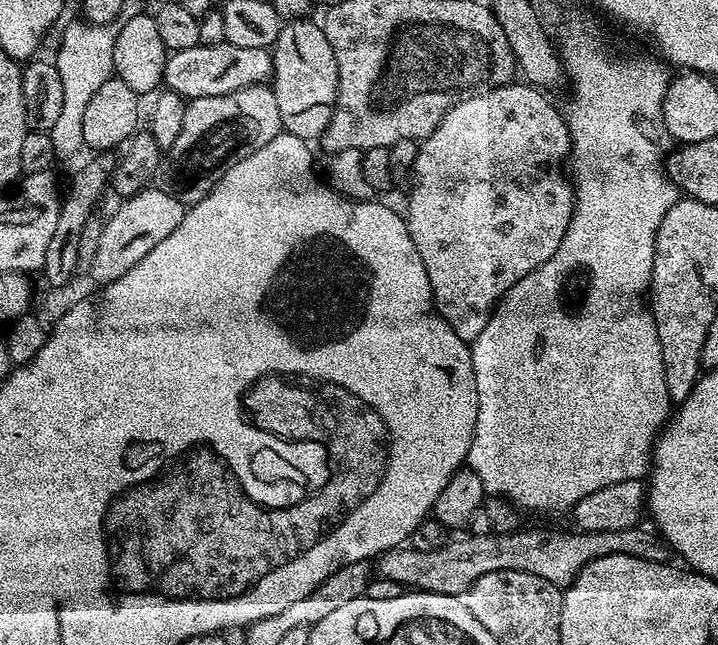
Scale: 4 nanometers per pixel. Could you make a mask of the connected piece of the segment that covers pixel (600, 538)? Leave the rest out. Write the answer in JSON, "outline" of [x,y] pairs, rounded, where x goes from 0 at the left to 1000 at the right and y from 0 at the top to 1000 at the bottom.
{"outline":[[[730,816],[713,826],[684,831],[641,828],[636,837],[635,833],[625,836],[610,853],[577,853],[572,847],[545,850],[528,864],[526,893],[531,899],[561,905],[568,915],[645,926],[652,912],[671,896],[671,890],[688,890],[694,884],[749,890],[749,896],[760,896],[760,902],[772,902],[772,909],[784,915],[799,902],[802,891],[818,874],[850,859],[877,859],[883,865],[918,874],[932,873],[933,868],[930,845],[912,823],[901,825],[897,816],[848,825],[795,823],[767,825],[763,819]]]}

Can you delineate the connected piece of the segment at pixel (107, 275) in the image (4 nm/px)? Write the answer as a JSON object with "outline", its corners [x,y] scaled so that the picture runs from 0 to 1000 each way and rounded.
{"outline":[[[227,288],[199,291],[192,301],[169,309],[166,315],[162,330],[146,344],[145,355],[141,357],[139,367],[134,372],[134,386],[128,391],[128,434],[134,443],[159,437],[164,431],[170,431],[170,425],[175,425],[175,419],[192,412],[192,406],[198,406],[198,400],[203,400],[203,394],[209,394],[209,388],[214,388],[214,381],[220,381],[220,375],[226,375],[226,369],[234,367],[245,355],[248,344],[253,344],[259,327],[255,313],[242,307],[242,301],[237,301]]]}

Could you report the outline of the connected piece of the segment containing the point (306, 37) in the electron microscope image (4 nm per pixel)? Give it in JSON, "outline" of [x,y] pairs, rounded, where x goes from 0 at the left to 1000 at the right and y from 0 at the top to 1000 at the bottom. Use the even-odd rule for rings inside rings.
{"outline":[[[407,28],[391,42],[379,82],[376,135],[387,152],[387,177],[394,203],[430,220],[450,212],[460,195],[471,146],[471,96],[444,36],[435,28]]]}

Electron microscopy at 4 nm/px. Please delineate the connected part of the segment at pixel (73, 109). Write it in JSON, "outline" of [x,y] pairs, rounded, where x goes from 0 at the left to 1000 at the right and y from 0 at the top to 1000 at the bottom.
{"outline":[[[166,36],[95,37],[89,43],[89,64],[75,85],[75,98],[86,122],[86,169],[71,197],[68,211],[82,247],[95,245],[117,229],[116,178],[131,144],[157,116],[159,65],[164,65]]]}

